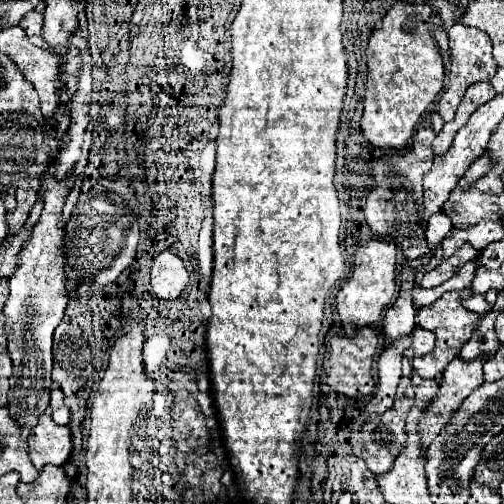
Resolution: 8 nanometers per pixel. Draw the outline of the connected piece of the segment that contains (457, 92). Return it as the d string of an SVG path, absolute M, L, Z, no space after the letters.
M455 24L449 32L449 46L451 46L449 84L447 84L447 88L445 88L445 92L441 94L441 100L439 100L439 114L445 122L451 122L455 118L455 112L461 104L461 98L471 84L489 82L497 72L497 64L491 56L491 40L481 30L475 30L475 28L463 26L463 24Z

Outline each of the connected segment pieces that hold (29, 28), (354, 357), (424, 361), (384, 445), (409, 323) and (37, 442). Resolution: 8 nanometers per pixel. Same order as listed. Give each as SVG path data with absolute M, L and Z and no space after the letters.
M37 10L29 12L29 14L19 22L19 26L25 30L25 34L29 36L29 40L31 40L35 46L39 46L39 48L47 48L47 42L43 42L43 38L41 38L43 12L37 12Z
M367 326L363 330L359 330L353 338L347 336L335 336L331 340L331 356L325 364L325 382L339 394L345 394L349 398L357 398L357 396L367 396L371 394L375 382L371 376L373 366L373 356L377 352L377 344L379 344L379 336L375 332L375 328Z
M470 288L463 291L446 292L435 302L435 306L425 306L425 308L419 310L419 314L417 314L417 324L419 324L421 328L431 330L431 332L437 336L435 350L433 350L431 354L427 354L427 356L421 356L421 358L415 358L415 360L413 360L413 368L415 368L415 372L417 372L419 376L423 376L423 378L439 378L439 376L445 372L447 364L449 364L453 358L459 356L463 344L469 342L469 338L473 336L473 332L475 332L481 316L475 314L475 312L469 312L469 310L461 304L463 297L468 297L472 294L473 292Z
M401 378L399 380L399 388L397 388L397 396L395 396L395 404L391 410L387 410L387 414L371 414L363 424L361 430L353 430L349 444L353 446L353 454L361 460L367 462L367 466L371 468L373 474L383 474L387 470L391 470L395 458L399 456L399 450L403 450L403 442L405 442L405 418L407 418L407 410L411 410L413 406L413 386L411 386L411 378Z
M405 284L401 286L399 298L393 302L393 306L385 312L383 318L383 332L387 340L397 340L405 334L409 334L413 330L415 324L415 308L413 308L413 300L411 300L411 292L413 288L405 288Z
M41 414L35 428L31 428L27 438L29 458L37 470L45 464L61 466L71 454L71 434L67 426L59 426L53 422L49 414Z

